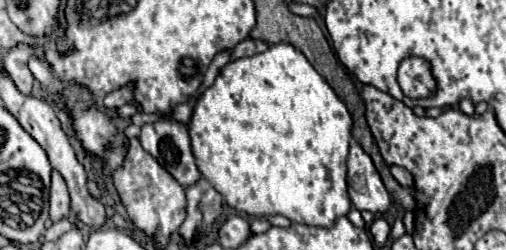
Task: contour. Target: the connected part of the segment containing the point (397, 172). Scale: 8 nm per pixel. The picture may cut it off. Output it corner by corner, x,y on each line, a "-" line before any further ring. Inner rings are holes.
390,165
390,173
392,173
392,177
400,183
400,185
404,185
404,187
412,187
414,185
414,179
412,179
412,175
404,169
404,167
398,167
398,165

